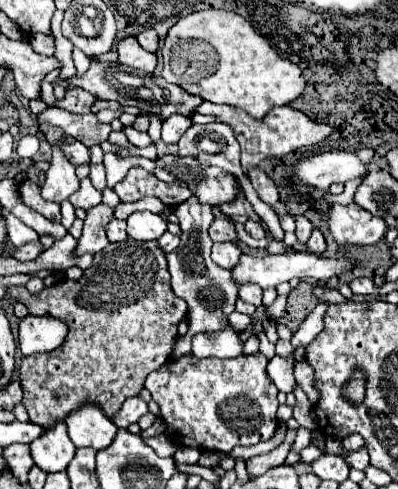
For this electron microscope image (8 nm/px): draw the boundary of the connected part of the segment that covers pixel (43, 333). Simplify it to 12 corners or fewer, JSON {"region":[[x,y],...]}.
{"region":[[52,316],[20,320],[24,356],[64,344],[68,326]]}

